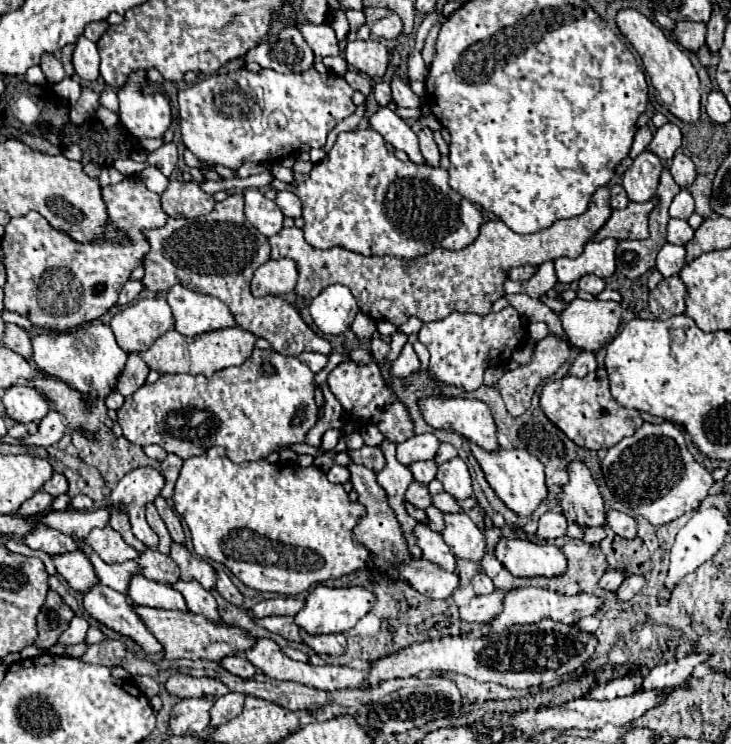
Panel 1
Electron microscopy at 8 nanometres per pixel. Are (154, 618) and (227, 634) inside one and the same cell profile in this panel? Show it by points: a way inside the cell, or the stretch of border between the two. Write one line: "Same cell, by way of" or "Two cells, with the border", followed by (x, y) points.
Same cell, by way of (195, 630), (210, 629)

